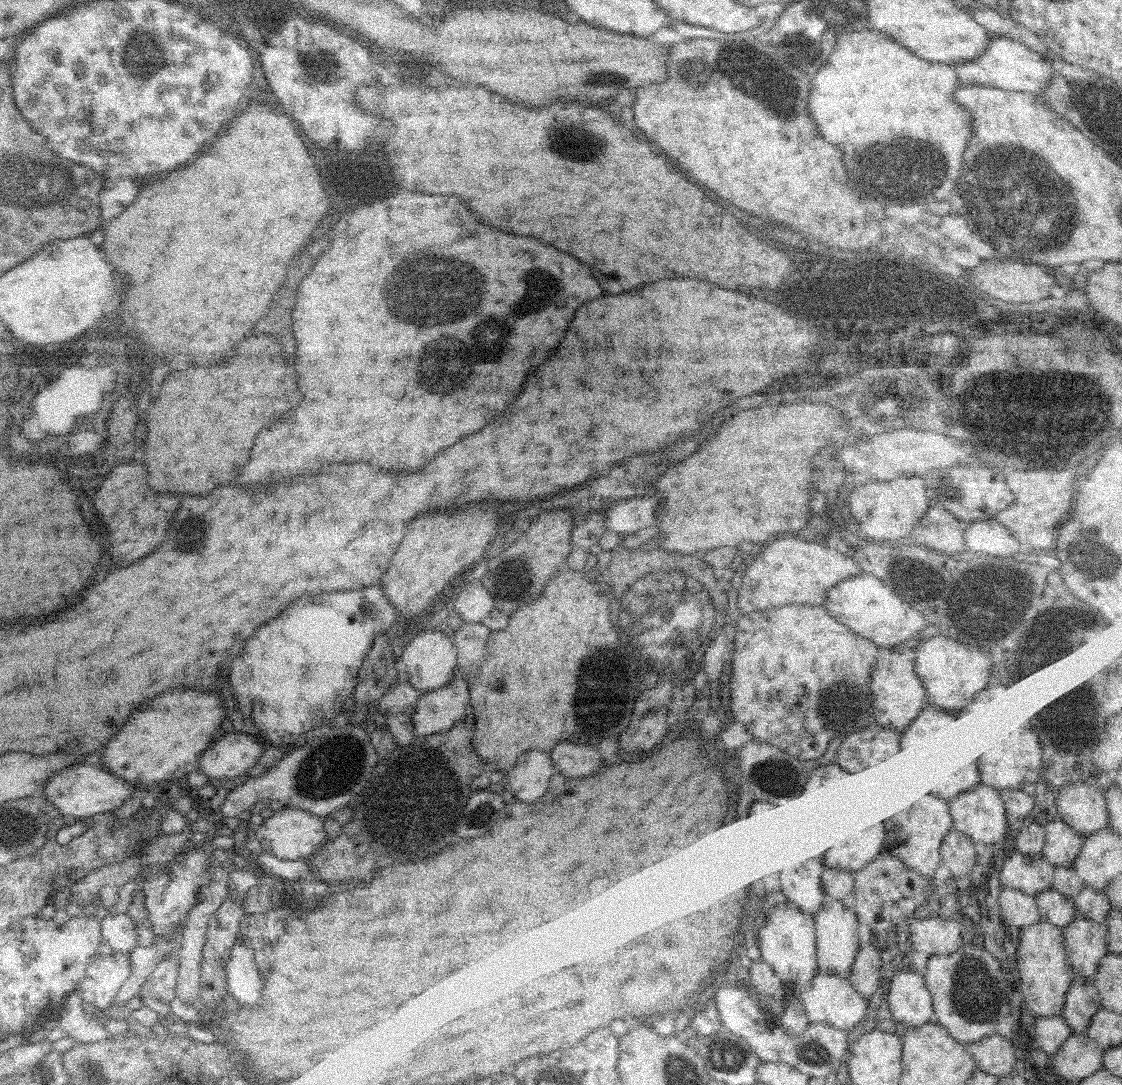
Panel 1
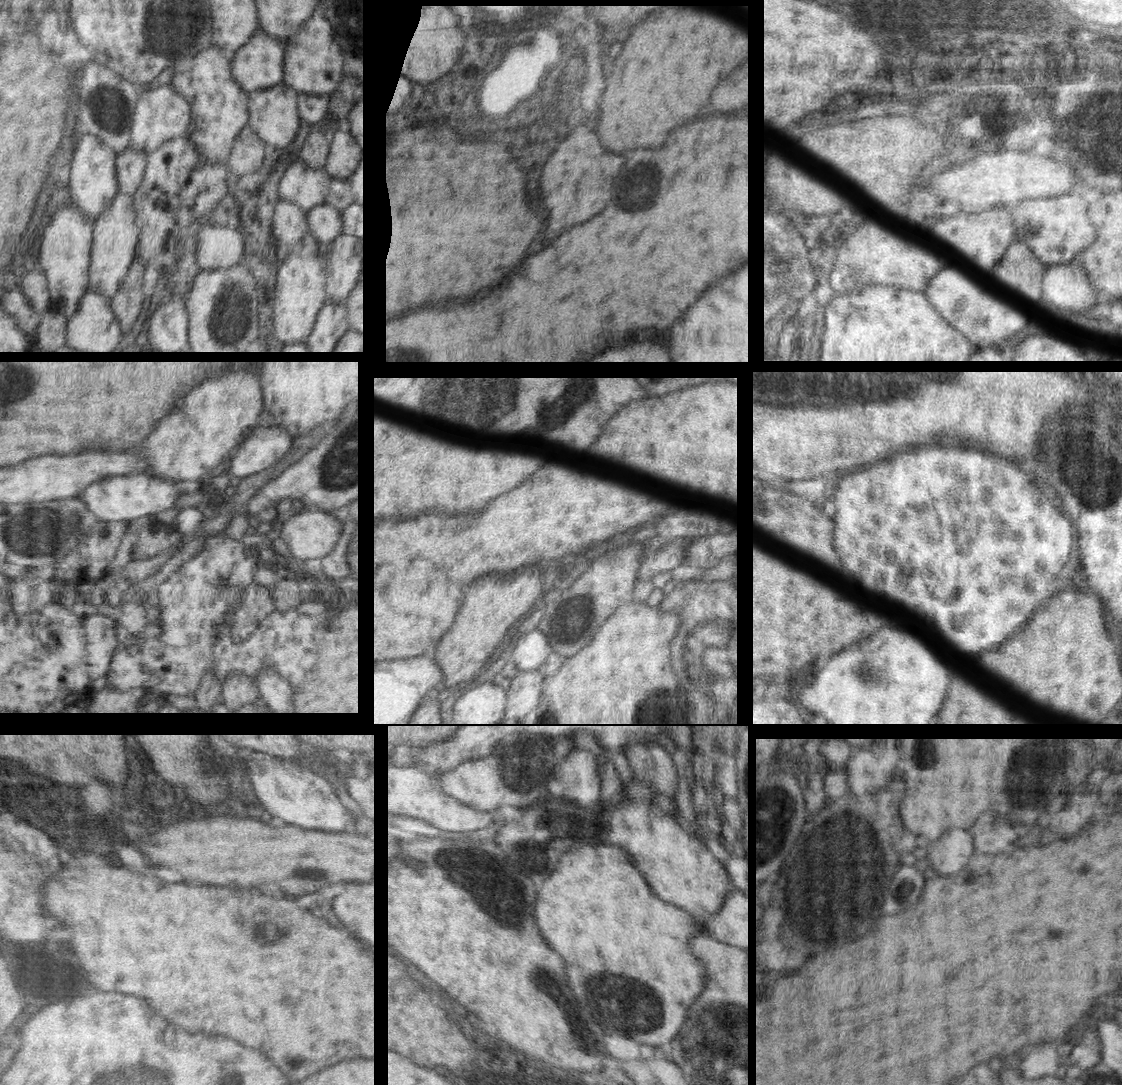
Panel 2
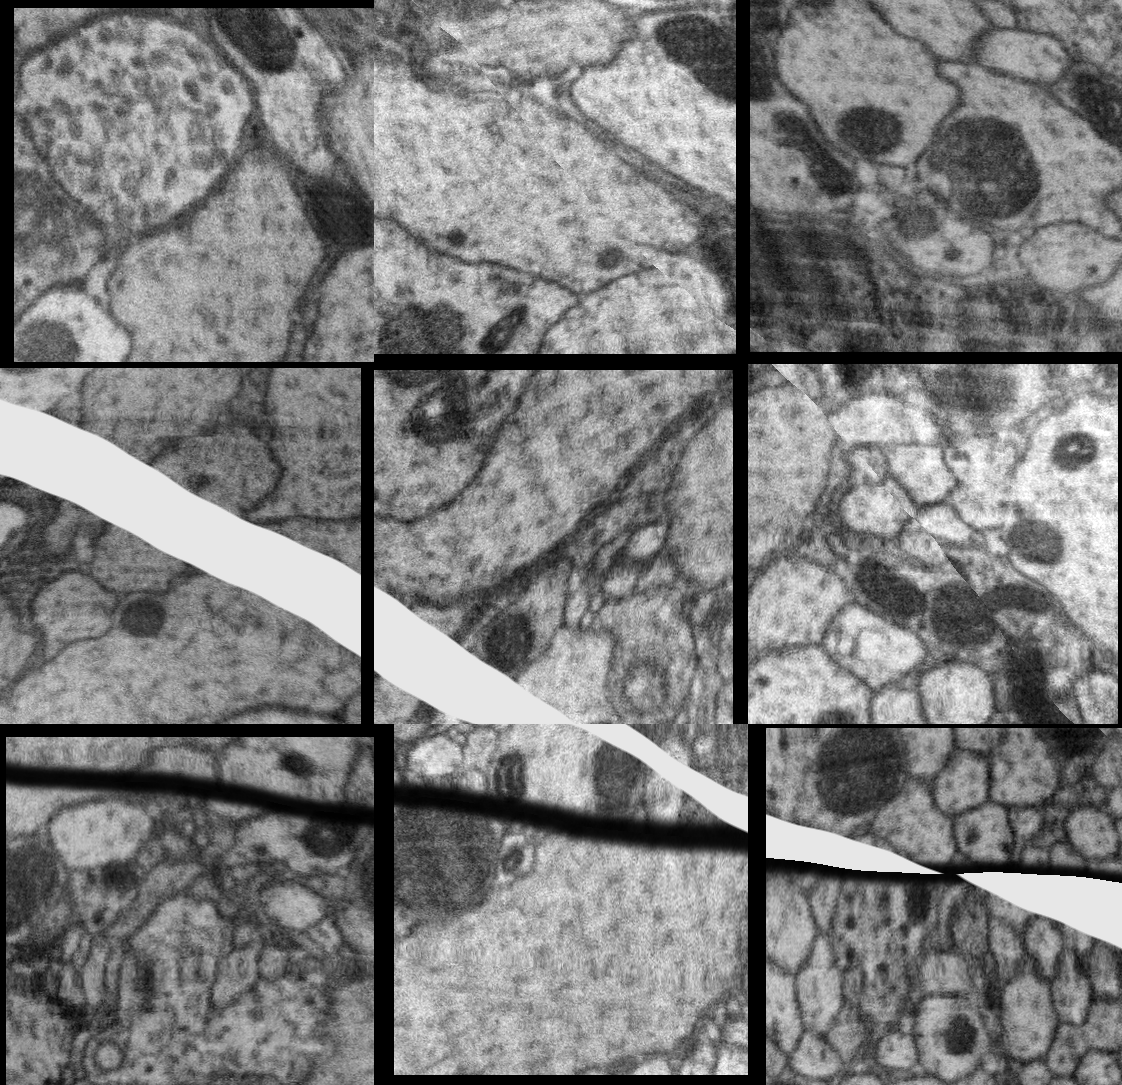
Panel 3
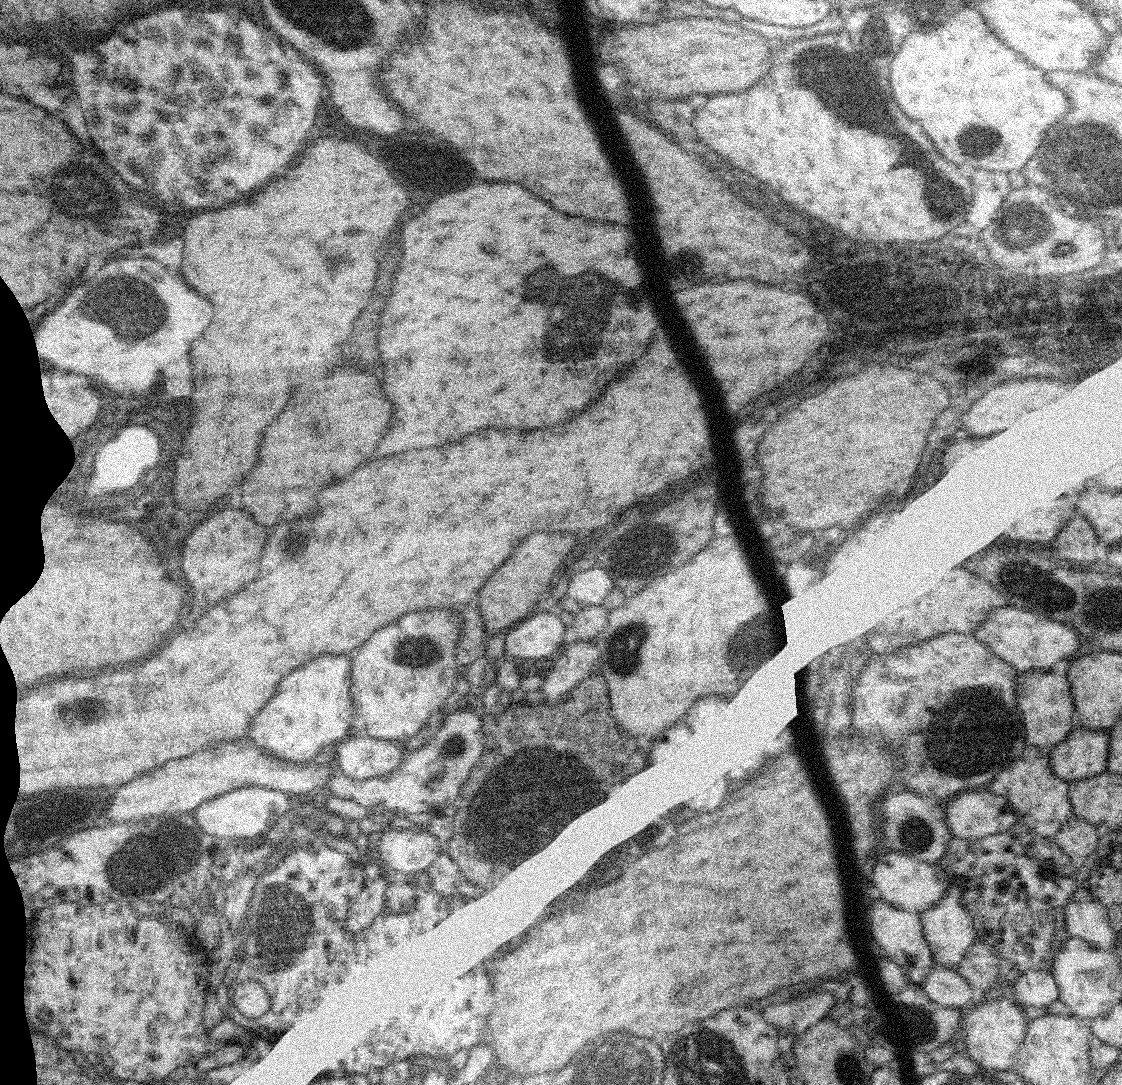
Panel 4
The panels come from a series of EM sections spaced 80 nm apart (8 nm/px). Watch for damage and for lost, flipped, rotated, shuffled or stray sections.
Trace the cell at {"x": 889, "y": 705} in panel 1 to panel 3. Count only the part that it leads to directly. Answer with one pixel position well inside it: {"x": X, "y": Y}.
{"x": 930, "y": 736}

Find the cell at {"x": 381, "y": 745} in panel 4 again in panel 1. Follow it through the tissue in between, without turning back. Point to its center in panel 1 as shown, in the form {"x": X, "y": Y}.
{"x": 236, "y": 753}

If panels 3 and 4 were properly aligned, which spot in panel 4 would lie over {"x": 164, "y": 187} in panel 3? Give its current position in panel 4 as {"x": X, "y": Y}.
{"x": 233, "y": 170}

